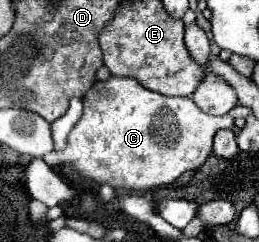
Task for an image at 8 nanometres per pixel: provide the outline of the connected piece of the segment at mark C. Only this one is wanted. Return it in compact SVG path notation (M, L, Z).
M111 76L105 82L95 82L89 92L83 96L83 116L69 132L69 144L61 152L49 152L43 160L49 166L69 164L81 176L91 178L95 182L111 184L113 188L127 188L127 190L153 190L159 186L167 186L177 180L185 170L199 168L213 148L213 136L221 128L233 128L233 118L225 116L211 116L199 110L195 102L187 96L163 96L143 88L133 78L115 78Z

